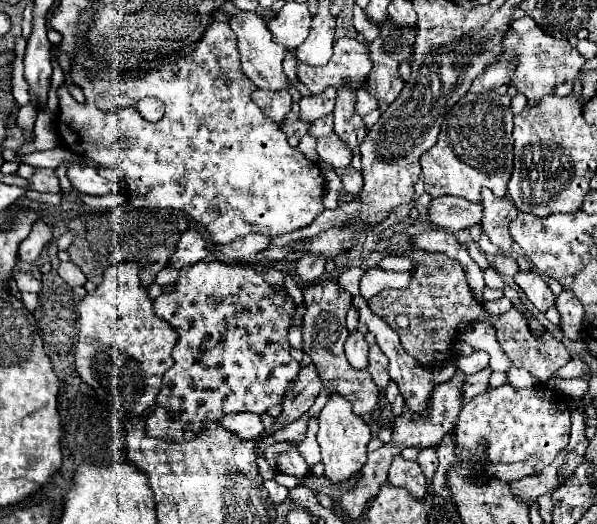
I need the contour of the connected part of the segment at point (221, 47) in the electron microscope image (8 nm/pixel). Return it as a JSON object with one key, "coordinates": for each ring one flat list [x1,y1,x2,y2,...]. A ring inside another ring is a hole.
{"coordinates":[[214,21,208,29,206,29,206,35,196,43,194,51,190,53,170,53,168,57,160,57,160,59,152,59,152,61,146,61,146,67,144,69,138,69,138,71,130,71,128,75,122,77,120,73,120,91,122,87,126,87,126,97,132,99,132,101,140,101,144,97,158,97,160,101,164,101,166,105,166,113,164,117,158,121,158,123,148,123,144,121,136,107,134,105,128,105,128,107,122,107,120,111,114,111,114,113,108,113,98,109,96,105,96,97,98,97,98,83,96,81,90,81,88,79,88,73,82,71,78,65,72,63,72,77,74,81,82,87,84,95,86,95,86,105,78,105,72,95,68,93,66,85,60,85,58,89,58,97,60,97,60,115,58,115,58,123,56,123,56,129,58,129,58,135,60,139,64,141,64,145,72,151,72,153,78,153,80,157,90,157,94,161,98,161,100,165,106,165,106,167,118,167,122,173,124,173,124,181,128,185,128,197,130,197,130,203,136,207,136,209,176,209,176,211,182,211,186,213,192,221,196,221,198,225,202,225,208,233,208,237,214,241,214,243,230,243,234,239,240,239,242,235,246,233,260,233,260,235,266,235,266,237,278,237,278,235,284,235,284,233,292,233,296,229,304,229,308,227,320,213,322,213,322,197,326,193,326,181,322,177,322,171,316,163,310,163,310,159,300,153,298,149,290,147,288,141,286,141,286,135,282,135,282,131,278,131,278,125,266,117,262,113,262,109,252,101,250,93,256,89,254,83,250,83,250,79,246,79,242,73,240,73,240,53,238,53,238,47,236,47,236,35,234,31,230,29,228,23,218,23],[106,127,114,127,110,133,106,133],[120,137,126,137,128,139,128,147,122,143,122,149,116,149,116,145,120,143]]}

